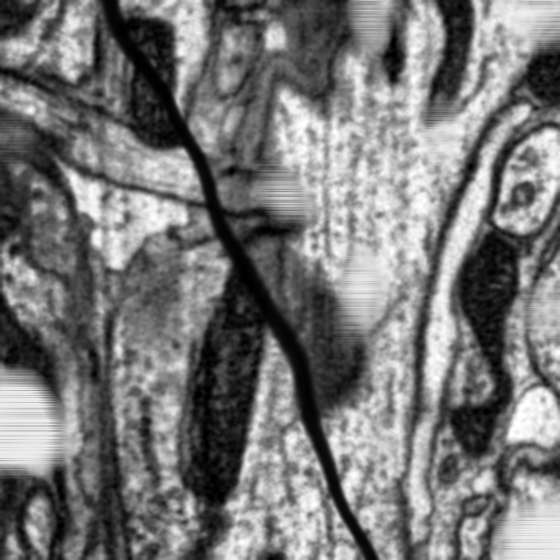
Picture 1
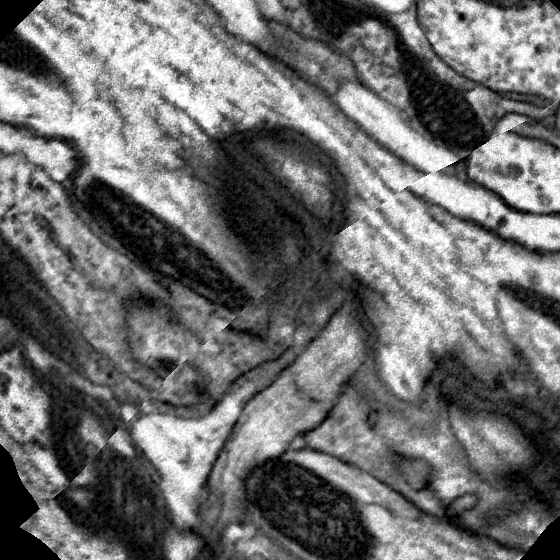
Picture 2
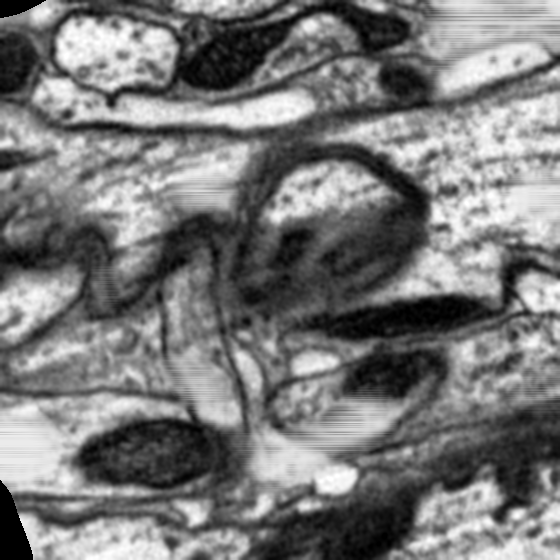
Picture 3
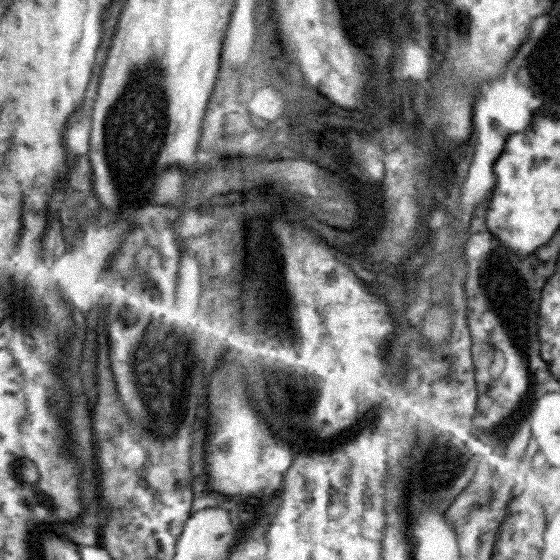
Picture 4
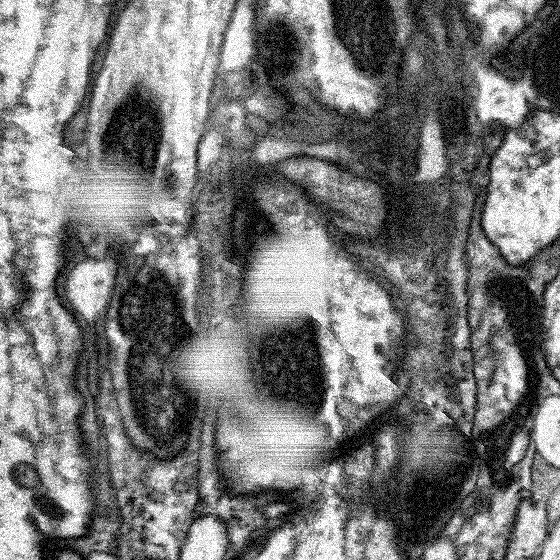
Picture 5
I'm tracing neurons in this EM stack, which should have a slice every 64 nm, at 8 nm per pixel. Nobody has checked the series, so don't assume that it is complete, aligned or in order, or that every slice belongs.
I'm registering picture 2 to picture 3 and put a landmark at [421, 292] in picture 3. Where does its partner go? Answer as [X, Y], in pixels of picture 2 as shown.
[159, 214]

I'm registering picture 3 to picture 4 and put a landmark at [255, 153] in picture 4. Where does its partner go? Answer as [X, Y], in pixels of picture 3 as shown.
[166, 331]

